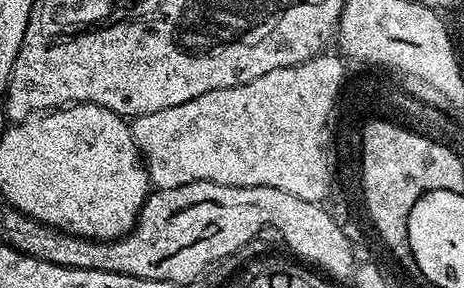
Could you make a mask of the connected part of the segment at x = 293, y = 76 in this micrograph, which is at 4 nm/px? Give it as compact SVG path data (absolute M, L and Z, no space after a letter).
M328 55L270 70L270 74L262 74L262 78L254 78L254 82L242 86L198 94L198 98L182 102L182 106L135 117L130 124L132 137L148 170L151 187L159 190L205 180L226 186L274 186L306 202L324 200L329 171L325 169L325 155L319 149L322 126L337 88L344 88L346 84L345 61L339 55Z

